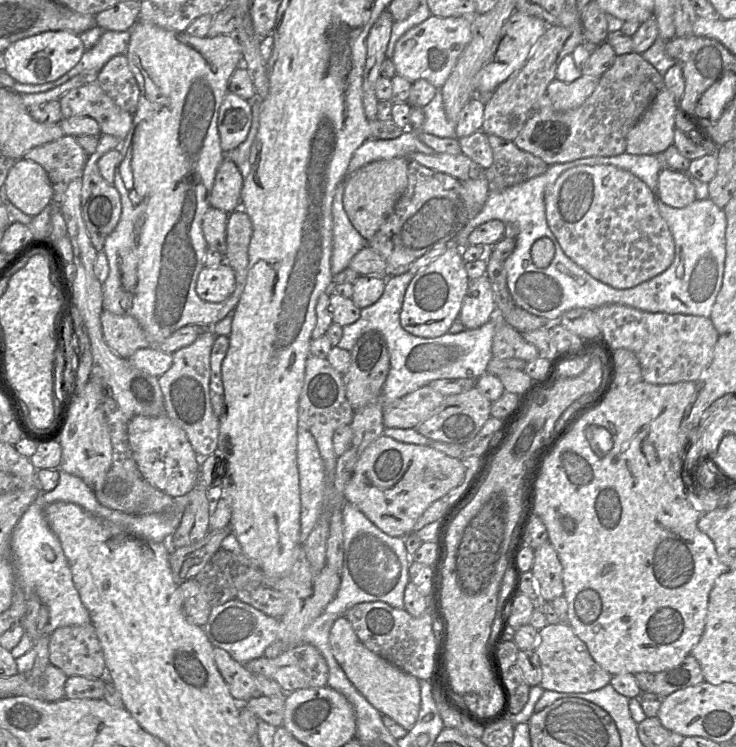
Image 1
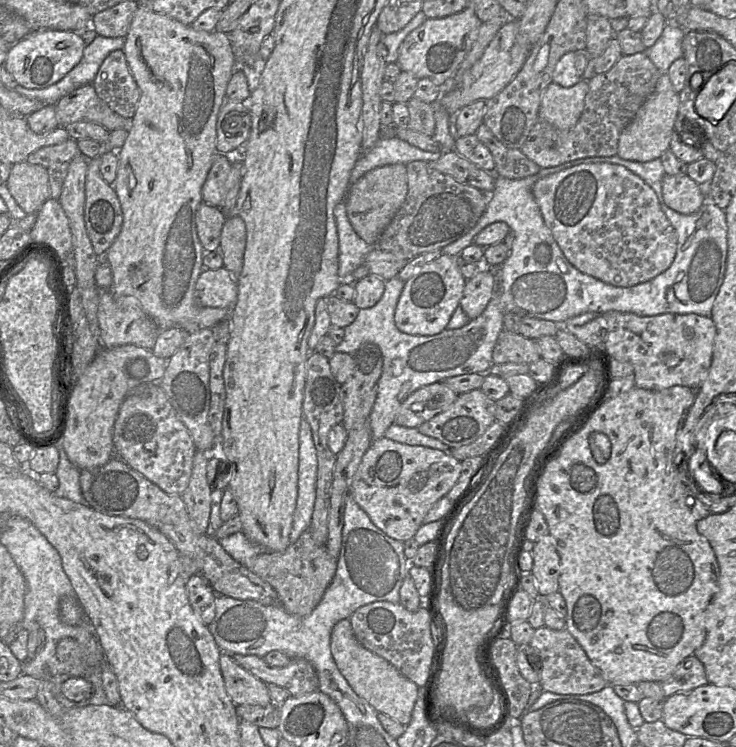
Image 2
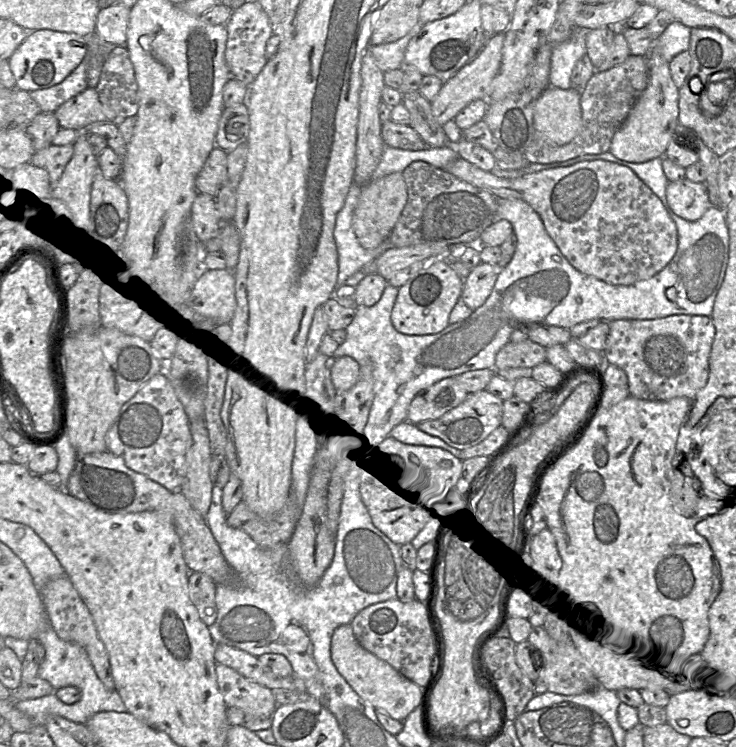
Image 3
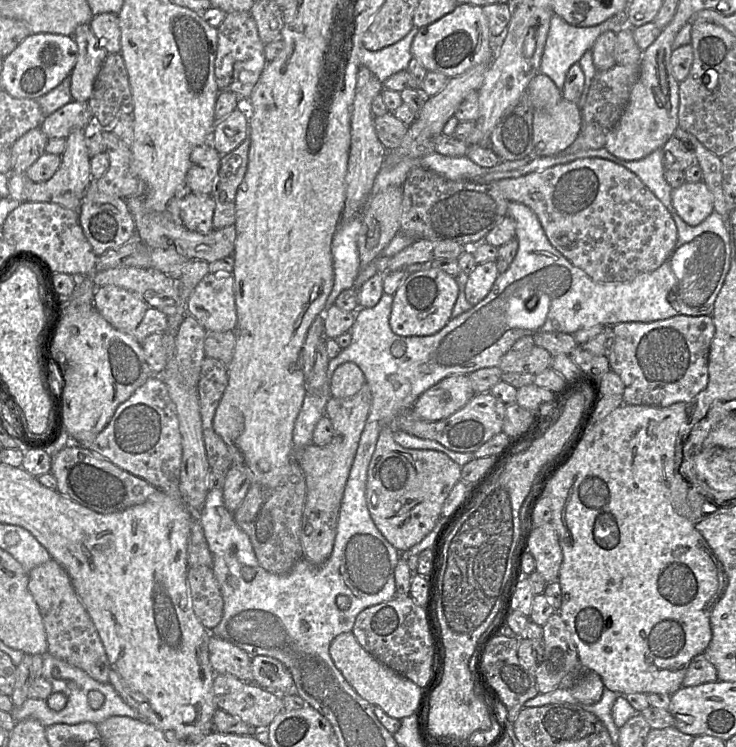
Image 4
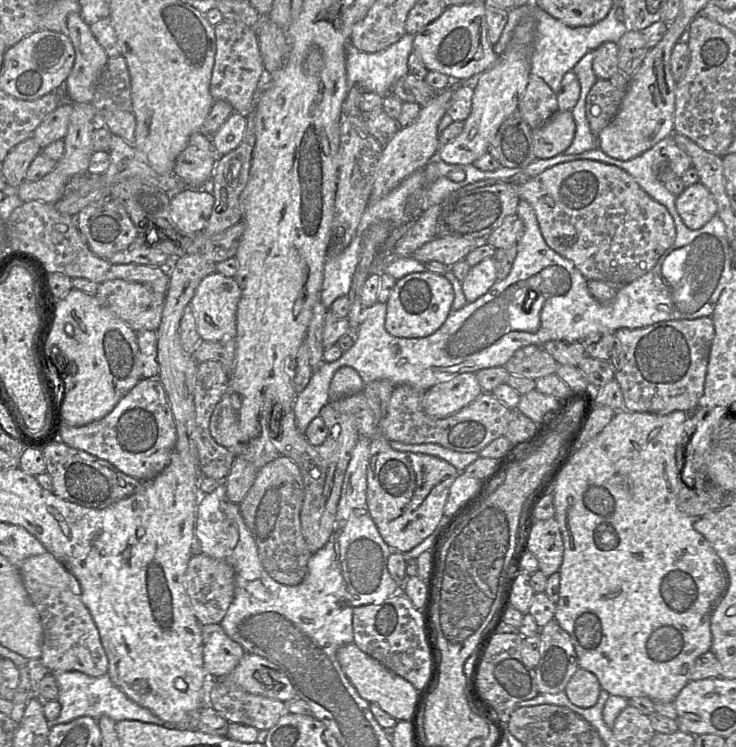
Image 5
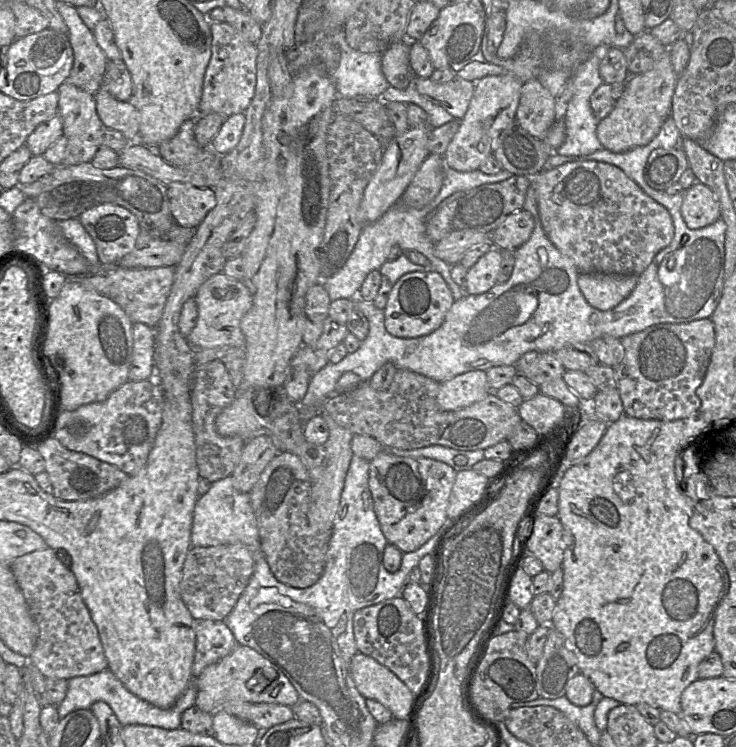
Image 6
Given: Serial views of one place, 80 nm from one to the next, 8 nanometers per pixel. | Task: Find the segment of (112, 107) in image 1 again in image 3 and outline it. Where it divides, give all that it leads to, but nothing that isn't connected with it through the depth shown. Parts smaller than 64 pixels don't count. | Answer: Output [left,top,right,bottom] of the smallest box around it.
[53,87,111,130]

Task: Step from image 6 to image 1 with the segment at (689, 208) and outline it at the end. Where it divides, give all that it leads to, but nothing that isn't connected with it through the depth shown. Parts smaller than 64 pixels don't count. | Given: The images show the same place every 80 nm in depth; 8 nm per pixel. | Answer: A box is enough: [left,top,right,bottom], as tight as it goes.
[657,168,696,209]

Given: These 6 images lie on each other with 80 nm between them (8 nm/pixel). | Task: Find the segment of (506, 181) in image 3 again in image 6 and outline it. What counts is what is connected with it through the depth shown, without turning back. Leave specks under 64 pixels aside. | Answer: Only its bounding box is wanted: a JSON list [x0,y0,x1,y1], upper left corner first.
[532,161,674,275]

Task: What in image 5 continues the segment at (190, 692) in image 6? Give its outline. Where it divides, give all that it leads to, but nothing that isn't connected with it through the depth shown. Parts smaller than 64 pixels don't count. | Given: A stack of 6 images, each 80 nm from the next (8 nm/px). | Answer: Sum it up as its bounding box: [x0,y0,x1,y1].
[50,671,167,727]

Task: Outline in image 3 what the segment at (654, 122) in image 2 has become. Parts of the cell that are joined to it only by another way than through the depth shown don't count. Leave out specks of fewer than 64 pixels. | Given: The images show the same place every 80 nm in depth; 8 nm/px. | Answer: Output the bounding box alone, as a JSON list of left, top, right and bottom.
[609,50,679,163]

